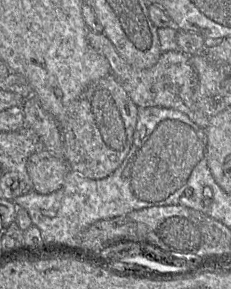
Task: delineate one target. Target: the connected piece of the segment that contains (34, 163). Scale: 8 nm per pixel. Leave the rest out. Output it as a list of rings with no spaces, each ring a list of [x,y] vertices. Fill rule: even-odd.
[[[40,148],[27,160],[27,172],[33,183],[33,190],[39,194],[50,194],[59,190],[69,167],[64,160]]]

